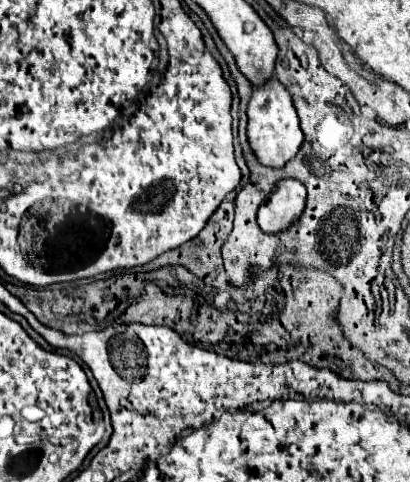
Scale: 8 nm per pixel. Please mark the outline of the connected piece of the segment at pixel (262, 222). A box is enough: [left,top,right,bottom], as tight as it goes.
[258,179,306,233]

